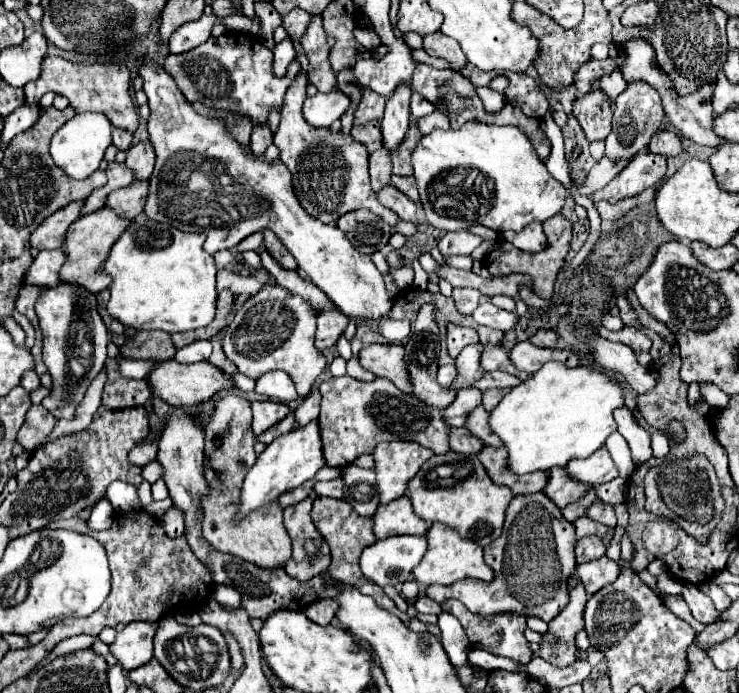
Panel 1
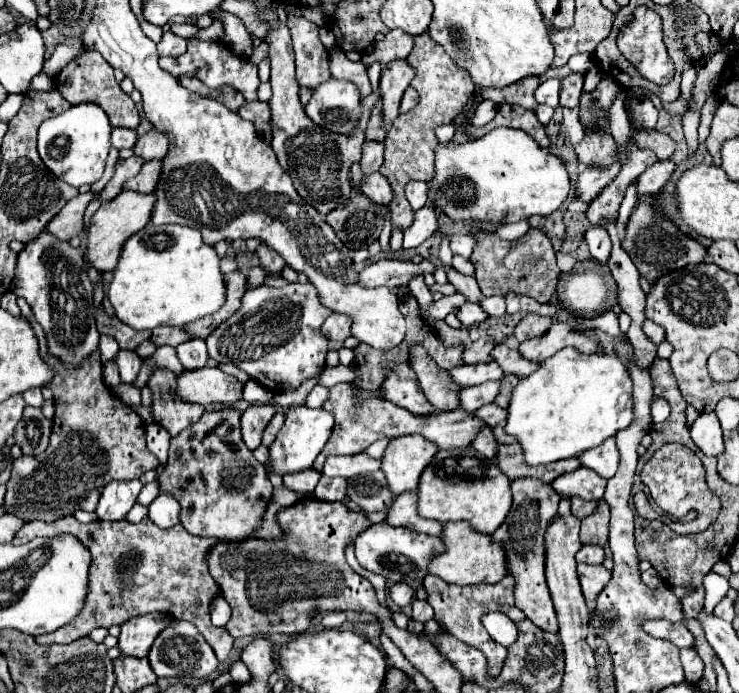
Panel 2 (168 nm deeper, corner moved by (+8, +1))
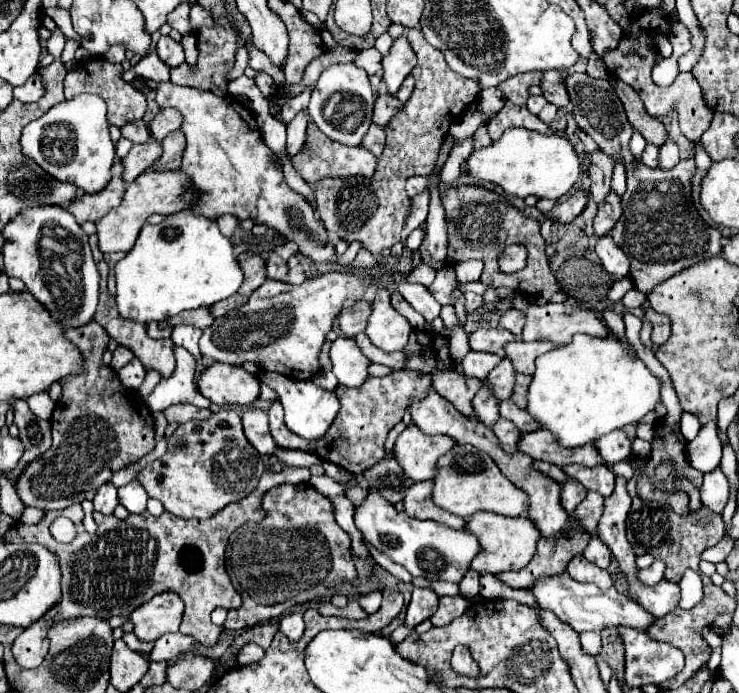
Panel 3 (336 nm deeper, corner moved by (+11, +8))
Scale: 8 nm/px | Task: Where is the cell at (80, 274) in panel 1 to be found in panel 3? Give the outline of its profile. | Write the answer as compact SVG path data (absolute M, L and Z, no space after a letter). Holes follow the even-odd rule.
M144 172L138 176L124 192L124 200L118 208L112 208L108 216L104 216L100 222L96 222L96 234L98 234L98 246L100 252L128 252L132 244L136 242L136 236L140 228L146 224L146 218L152 214L176 214L184 210L188 204L180 198L184 190L188 188L188 176L182 172Z

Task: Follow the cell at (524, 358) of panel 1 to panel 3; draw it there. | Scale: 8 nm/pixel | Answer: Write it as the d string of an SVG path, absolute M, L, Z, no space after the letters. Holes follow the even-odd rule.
M524 304L524 312L526 312L526 326L524 326L524 332L522 332L522 340L524 342L536 342L536 340L548 340L548 342L554 342L558 346L564 346L572 340L574 334L582 332L582 334L588 334L588 336L596 336L596 338L604 338L608 336L608 328L604 326L604 322L592 312L592 310L586 310L582 308L580 304L544 304L544 306L538 306L538 304Z

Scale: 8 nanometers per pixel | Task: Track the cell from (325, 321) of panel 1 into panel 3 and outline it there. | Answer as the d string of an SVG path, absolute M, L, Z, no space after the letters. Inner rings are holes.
M360 300L360 302L352 304L352 308L342 308L340 314L336 316L336 320L338 320L342 334L352 338L358 332L364 332L368 316L370 316L370 302Z

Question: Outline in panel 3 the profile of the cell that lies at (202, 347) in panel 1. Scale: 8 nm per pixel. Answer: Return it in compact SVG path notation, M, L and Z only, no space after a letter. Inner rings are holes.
M176 326L172 330L172 342L176 346L182 346L186 348L198 362L198 368L202 368L202 354L198 350L198 340L202 336L202 330L200 328L194 328L194 326Z

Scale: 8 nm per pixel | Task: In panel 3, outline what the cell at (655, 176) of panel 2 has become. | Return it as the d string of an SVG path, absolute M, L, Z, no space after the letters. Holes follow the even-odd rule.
M668 140L662 148L660 148L660 162L658 162L658 168L660 170L670 170L670 168L674 168L676 164L678 164L678 146L672 142L672 140Z

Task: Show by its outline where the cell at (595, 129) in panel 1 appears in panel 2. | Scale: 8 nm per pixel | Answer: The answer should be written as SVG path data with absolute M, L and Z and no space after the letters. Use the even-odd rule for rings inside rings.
M585 133L583 141L575 147L579 161L587 167L609 167L617 153L611 135L591 135Z

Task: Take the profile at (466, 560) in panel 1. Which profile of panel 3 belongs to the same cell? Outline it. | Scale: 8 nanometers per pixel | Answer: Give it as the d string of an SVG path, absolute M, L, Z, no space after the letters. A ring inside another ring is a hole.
M476 512L466 522L466 530L470 530L480 540L480 556L472 560L472 570L478 574L500 574L506 570L520 570L534 556L536 542L540 540L540 532L534 522L526 516L508 518L492 512Z

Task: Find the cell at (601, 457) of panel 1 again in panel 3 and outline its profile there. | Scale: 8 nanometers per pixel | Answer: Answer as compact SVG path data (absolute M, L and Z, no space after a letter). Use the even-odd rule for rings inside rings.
M616 430L616 432L602 436L600 440L594 442L594 446L606 466L614 466L616 462L620 462L632 454L632 444L622 430Z

